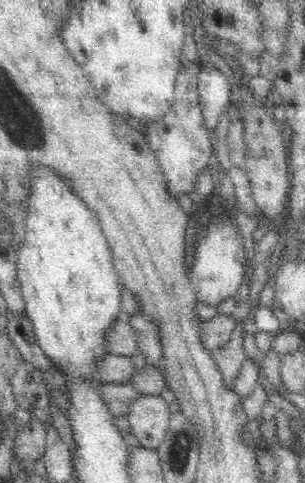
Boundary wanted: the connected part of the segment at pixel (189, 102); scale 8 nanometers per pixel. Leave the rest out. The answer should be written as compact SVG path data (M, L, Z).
M193 63L186 69L179 70L175 82L176 96L172 110L166 114L166 118L162 119L158 126L146 128L145 140L154 152L157 161L160 162L166 183L168 183L168 191L176 197L180 193L190 193L193 190L197 177L209 164L208 160L214 150L199 106L197 80L200 69Z

